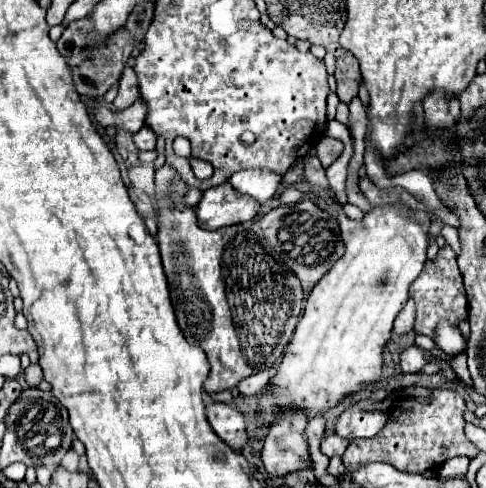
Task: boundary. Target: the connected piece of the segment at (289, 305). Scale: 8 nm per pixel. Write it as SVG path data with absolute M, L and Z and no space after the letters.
M163 165L155 171L155 193L159 199L157 243L177 323L185 339L207 353L211 365L203 389L219 393L237 387L245 375L263 371L283 357L297 317L303 311L303 289L299 279L273 257L273 249L265 247L257 223L237 225L233 237L225 229L201 229L195 211L183 203L187 189L171 167Z

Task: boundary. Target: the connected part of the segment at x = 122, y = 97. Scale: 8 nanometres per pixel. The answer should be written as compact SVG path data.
M126 65L119 81L119 93L113 101L115 107L131 107L135 101L139 99L139 91L137 91L137 75L133 68Z

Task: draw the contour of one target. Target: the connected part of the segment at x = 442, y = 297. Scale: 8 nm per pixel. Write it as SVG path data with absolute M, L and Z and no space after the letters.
M445 245L439 249L437 259L427 261L421 275L411 283L409 287L409 295L415 301L417 307L417 317L415 317L415 333L427 335L435 341L435 329L439 325L439 321L449 321L451 325L459 325L461 321L467 319L469 311L467 311L467 297L465 297L465 289L463 289L463 277L461 271L457 267L455 261L455 251Z

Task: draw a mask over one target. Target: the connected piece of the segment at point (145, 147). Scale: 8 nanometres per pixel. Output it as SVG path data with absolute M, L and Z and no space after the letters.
M143 127L137 135L133 135L133 141L135 141L139 151L153 151L157 137L155 137L155 133L149 127Z

